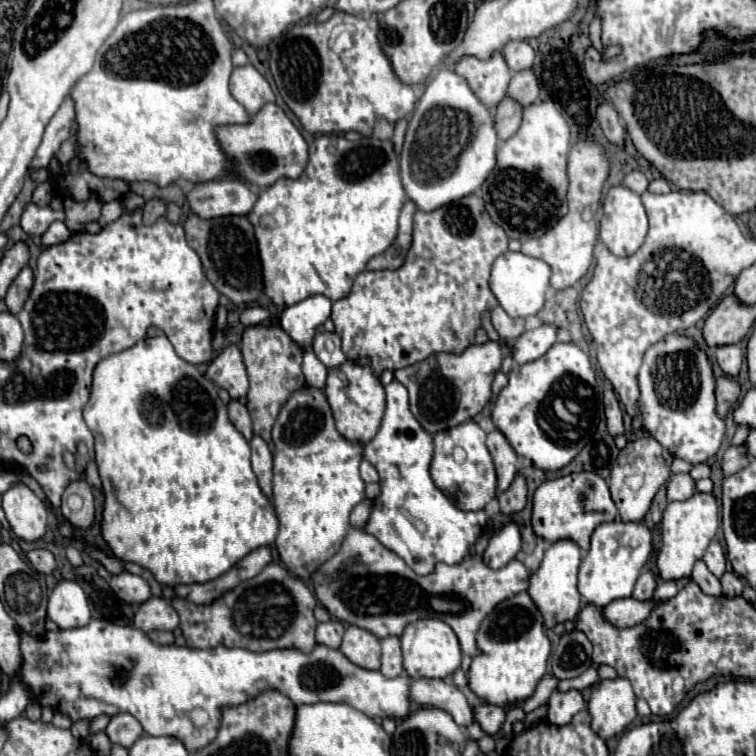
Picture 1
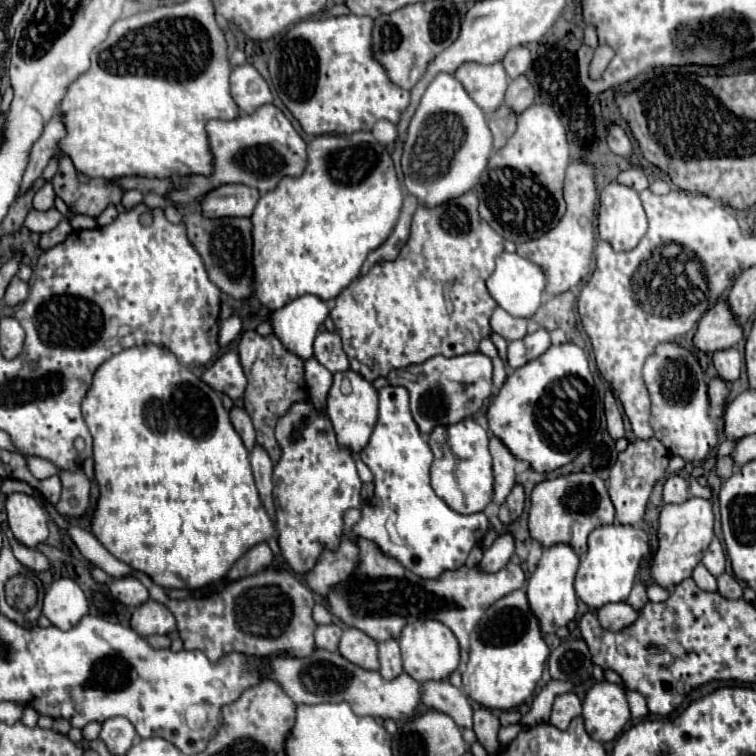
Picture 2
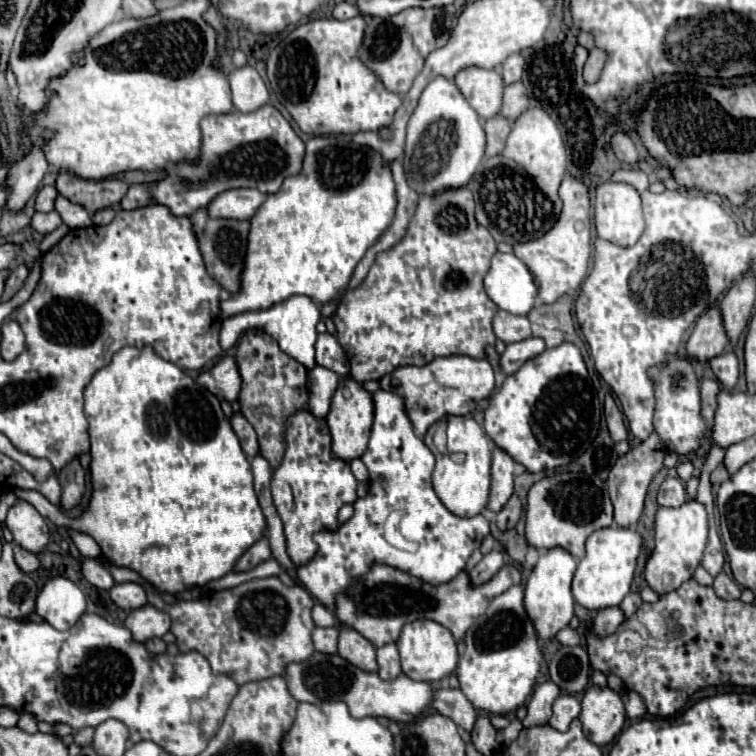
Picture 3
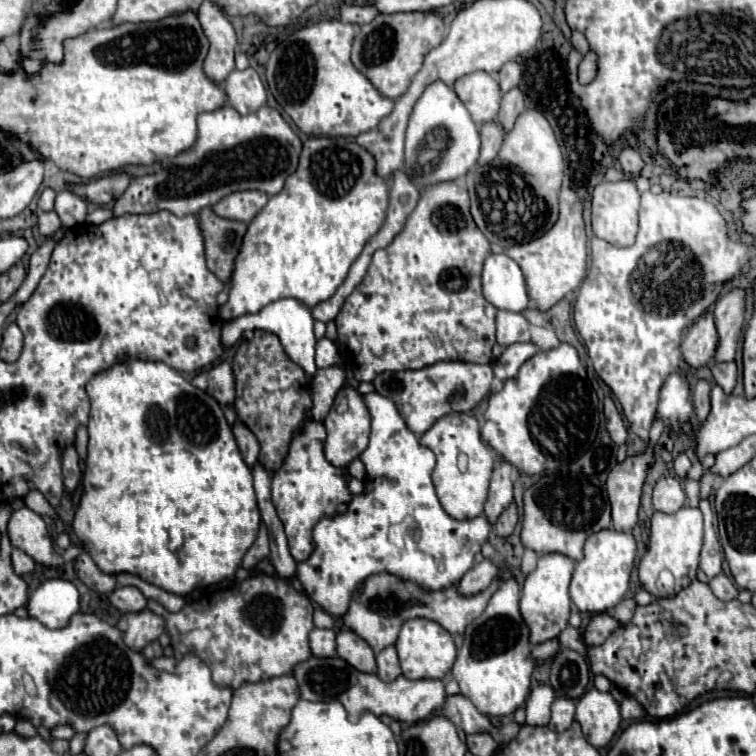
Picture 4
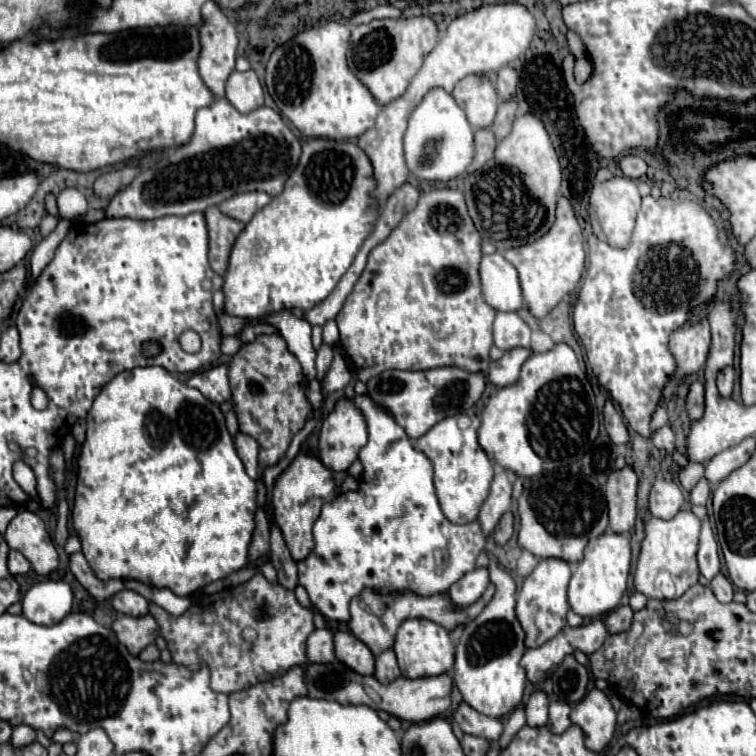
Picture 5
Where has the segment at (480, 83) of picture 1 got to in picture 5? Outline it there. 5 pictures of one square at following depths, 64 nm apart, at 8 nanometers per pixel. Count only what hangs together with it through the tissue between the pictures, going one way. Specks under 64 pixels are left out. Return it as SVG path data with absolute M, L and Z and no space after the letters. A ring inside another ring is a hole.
M478 74L466 76L456 84L452 96L466 112L466 118L474 130L490 128L498 108L498 96L492 80Z

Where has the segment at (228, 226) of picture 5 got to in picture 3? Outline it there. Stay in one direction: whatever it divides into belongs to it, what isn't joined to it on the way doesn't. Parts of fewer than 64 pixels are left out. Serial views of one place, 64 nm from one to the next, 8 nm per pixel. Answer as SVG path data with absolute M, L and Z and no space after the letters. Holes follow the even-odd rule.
M206 208L196 210L192 216L194 232L196 238L200 240L200 250L206 262L208 274L228 292L238 292L240 288L240 272L244 264L244 254L246 254L246 236L250 230L248 220L222 220L222 218L210 218Z

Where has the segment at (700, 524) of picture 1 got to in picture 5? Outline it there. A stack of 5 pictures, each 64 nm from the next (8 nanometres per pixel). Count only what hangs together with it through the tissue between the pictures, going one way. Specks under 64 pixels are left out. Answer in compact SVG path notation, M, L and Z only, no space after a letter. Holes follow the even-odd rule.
M678 512L672 520L650 518L644 530L644 540L634 572L636 592L654 600L670 600L680 598L690 586L694 586L700 576L696 564L698 534L700 520L692 512Z

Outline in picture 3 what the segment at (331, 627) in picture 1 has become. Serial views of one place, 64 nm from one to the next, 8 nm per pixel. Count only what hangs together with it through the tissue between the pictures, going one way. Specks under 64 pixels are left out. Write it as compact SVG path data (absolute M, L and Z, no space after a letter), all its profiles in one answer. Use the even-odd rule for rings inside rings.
M314 628L312 632L314 650L322 654L336 654L336 642L338 642L338 630L336 628Z

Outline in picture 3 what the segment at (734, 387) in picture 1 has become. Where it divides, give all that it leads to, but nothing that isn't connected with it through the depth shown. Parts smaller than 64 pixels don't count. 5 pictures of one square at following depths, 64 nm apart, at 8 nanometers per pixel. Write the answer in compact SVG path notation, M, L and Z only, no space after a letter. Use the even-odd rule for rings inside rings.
M702 380L700 382L700 398L702 398L702 418L712 424L712 416L716 410L716 394L720 384L716 380Z

